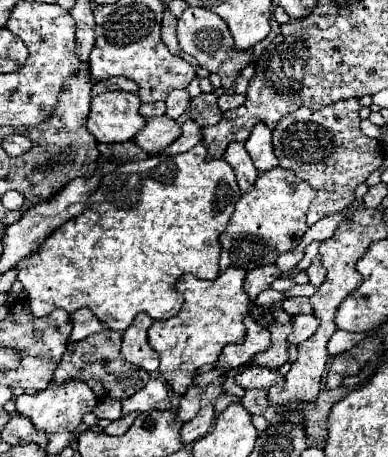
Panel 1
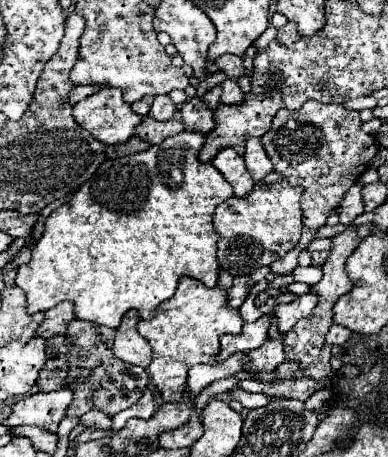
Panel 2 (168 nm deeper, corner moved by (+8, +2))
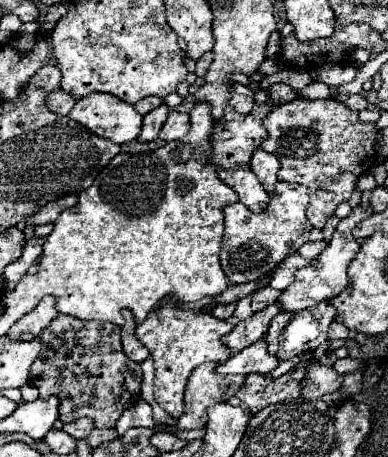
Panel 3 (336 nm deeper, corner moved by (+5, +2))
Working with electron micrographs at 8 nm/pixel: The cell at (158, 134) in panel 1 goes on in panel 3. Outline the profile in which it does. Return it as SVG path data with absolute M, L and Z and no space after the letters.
M169 110L169 116L159 132L161 140L179 140L189 132L189 114L179 110Z

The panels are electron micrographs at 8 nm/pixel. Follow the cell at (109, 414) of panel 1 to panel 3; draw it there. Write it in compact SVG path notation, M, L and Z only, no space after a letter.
M81 418L81 420L73 422L73 424L65 424L63 430L65 430L69 436L73 436L75 440L81 440L81 438L87 438L89 432L93 430L93 422L87 420L87 418Z

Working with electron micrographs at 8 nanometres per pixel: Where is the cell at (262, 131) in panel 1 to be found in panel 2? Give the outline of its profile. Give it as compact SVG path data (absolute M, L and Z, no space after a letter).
M248 138L246 140L244 162L246 162L246 168L248 168L248 172L252 174L252 178L256 182L260 182L272 170L272 162L268 160L260 138Z

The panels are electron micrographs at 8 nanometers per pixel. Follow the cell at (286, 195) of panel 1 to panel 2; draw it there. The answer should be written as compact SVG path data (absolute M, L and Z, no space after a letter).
M272 170L264 176L262 182L258 182L254 186L254 190L248 196L244 196L244 198L232 196L232 198L224 200L214 212L214 228L220 236L220 240L218 240L220 268L228 270L232 276L252 274L254 270L258 270L262 266L270 266L272 262L284 258L292 248L296 248L300 242L300 234L302 234L302 210L300 210L302 194L304 194L304 188L290 186L288 180L284 180L284 176L280 176L280 172Z

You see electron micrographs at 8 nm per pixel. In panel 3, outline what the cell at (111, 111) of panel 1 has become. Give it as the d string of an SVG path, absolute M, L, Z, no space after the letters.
M89 94L75 102L69 118L91 130L95 136L107 138L115 144L131 142L141 132L141 114L115 96Z

